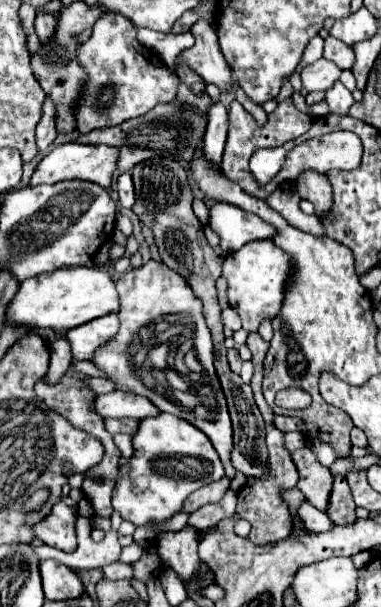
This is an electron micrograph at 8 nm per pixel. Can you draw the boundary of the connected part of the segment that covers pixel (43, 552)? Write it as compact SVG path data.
M118 511L112 513L112 531L106 533L104 541L94 542L90 536L92 526L89 518L79 516L76 521L76 534L78 549L74 553L64 553L52 547L46 547L44 543L34 547L34 553L38 559L56 559L68 567L74 569L94 569L94 567L104 567L108 563L118 561L118 551L122 549L118 543L116 529L122 523L122 517Z

